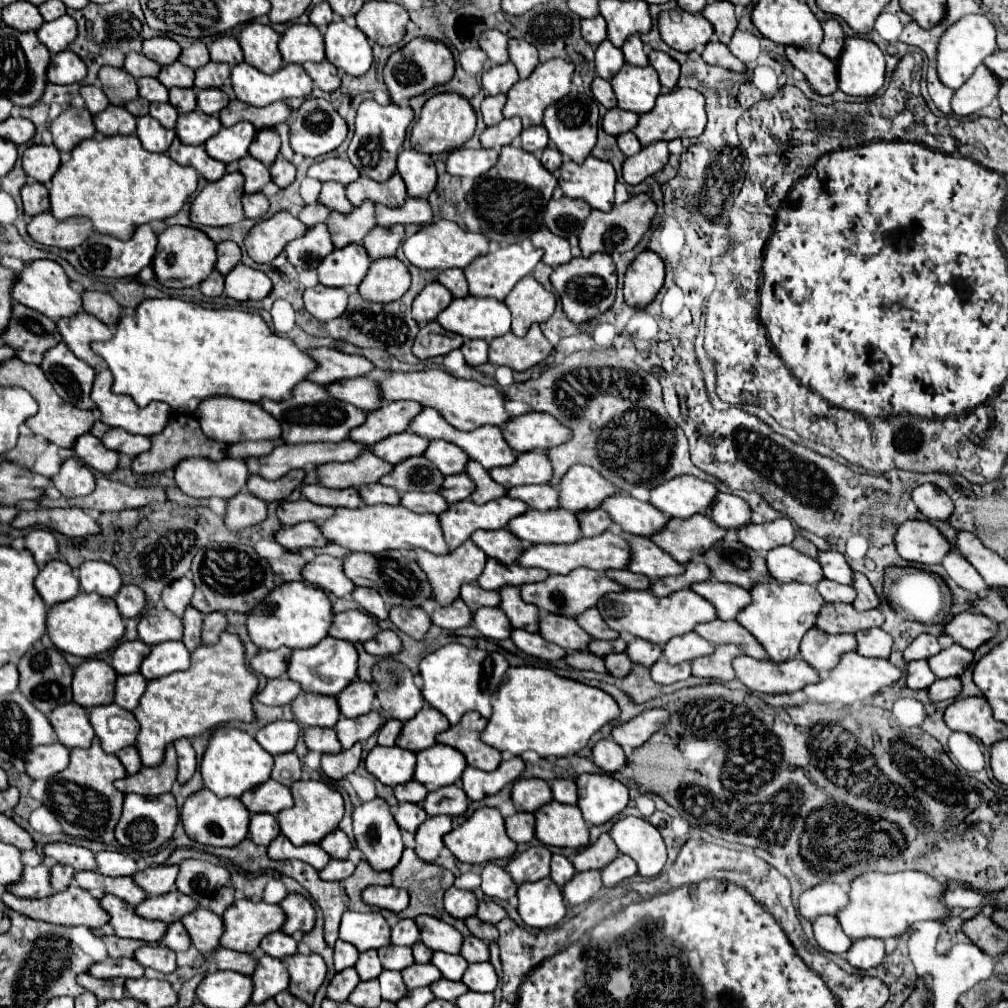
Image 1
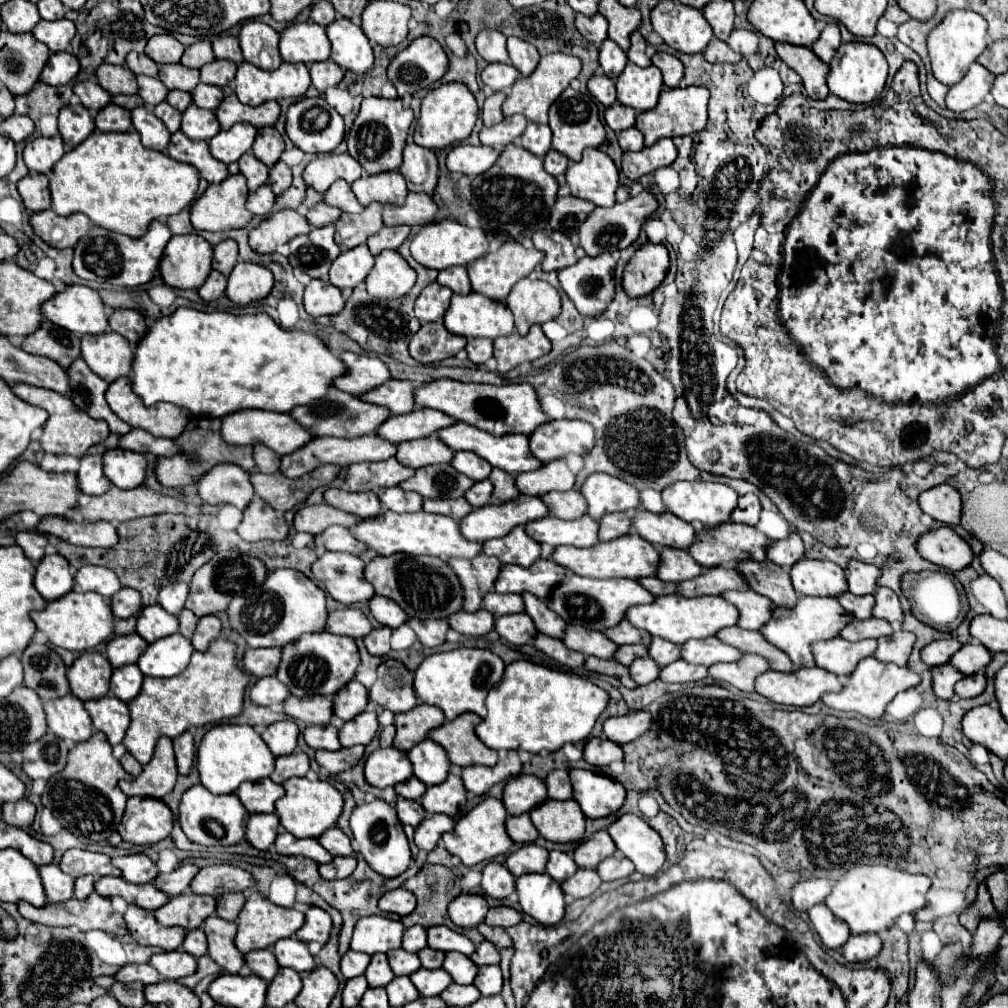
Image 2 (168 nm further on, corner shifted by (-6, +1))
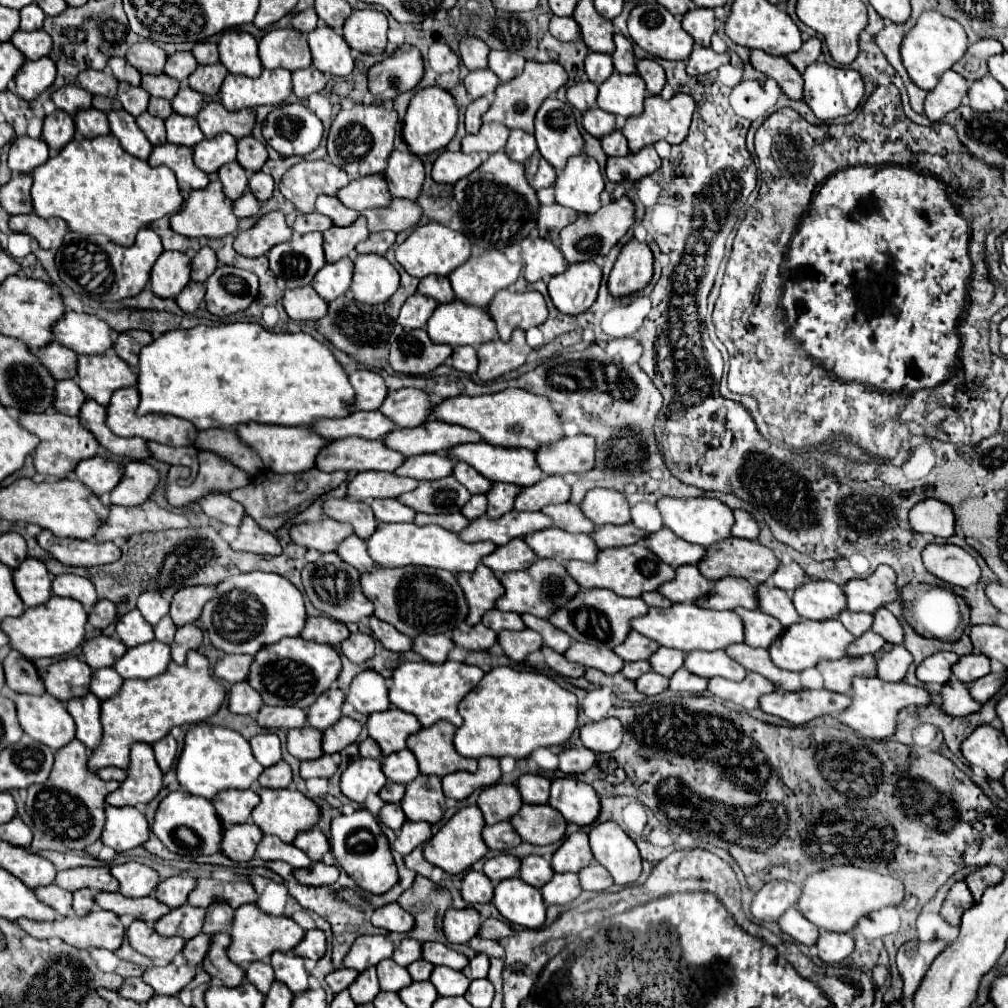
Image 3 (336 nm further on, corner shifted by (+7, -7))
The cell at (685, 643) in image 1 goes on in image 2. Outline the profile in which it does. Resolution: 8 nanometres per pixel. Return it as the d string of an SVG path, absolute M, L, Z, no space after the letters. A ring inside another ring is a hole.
M716 637L710 639L690 639L690 643L682 645L682 659L688 663L698 663L698 665L714 665L720 661L738 661L740 651L722 643Z

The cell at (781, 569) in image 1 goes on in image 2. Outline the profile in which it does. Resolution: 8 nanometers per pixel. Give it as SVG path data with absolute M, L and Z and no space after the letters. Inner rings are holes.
M804 557L792 565L790 579L798 595L836 597L848 589L844 569L832 561Z

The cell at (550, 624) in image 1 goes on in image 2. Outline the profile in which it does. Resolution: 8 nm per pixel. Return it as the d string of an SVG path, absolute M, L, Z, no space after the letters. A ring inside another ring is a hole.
M566 625L564 629L564 637L562 643L566 643L566 647L594 657L602 657L602 659L610 659L614 655L614 651L618 649L616 643L610 643L610 639L600 633L600 631L590 631L586 627L578 627L578 625Z

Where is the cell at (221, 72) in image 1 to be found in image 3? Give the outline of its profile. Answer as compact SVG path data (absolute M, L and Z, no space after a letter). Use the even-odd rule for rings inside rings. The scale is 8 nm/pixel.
M217 63L217 65L205 65L205 67L197 67L191 75L189 75L189 85L203 93L203 95L217 95L219 93L219 87L223 83L227 75L227 69Z

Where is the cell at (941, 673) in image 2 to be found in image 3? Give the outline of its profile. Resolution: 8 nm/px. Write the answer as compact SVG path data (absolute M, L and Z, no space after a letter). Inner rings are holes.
M953 677L947 685L943 685L941 697L943 697L943 711L953 717L965 717L977 713L983 707L971 697L969 685L961 683L957 677Z

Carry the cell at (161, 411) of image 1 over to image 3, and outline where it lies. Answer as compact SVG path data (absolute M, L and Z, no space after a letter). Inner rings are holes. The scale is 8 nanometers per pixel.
M127 387L127 389L119 389L113 393L111 403L107 407L107 425L115 435L121 437L141 437L145 441L157 441L163 445L173 445L173 447L183 447L183 445L193 445L195 437L197 437L197 429L179 417L173 415L161 415L161 413L149 413L143 417L137 417L137 403L139 403L139 395L137 395L137 387Z

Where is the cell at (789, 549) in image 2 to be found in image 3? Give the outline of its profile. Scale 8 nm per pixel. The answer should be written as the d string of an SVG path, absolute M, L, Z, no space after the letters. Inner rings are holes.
M781 563L781 567L773 573L771 581L775 583L775 587L779 587L787 593L793 593L797 587L801 587L801 583L807 581L807 575L797 563L791 563L791 565Z

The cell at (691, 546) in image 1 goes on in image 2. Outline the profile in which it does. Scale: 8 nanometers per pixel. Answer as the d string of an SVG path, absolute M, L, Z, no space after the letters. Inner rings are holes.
M722 523L722 527L714 527L714 531L702 527L688 551L704 569L708 569L716 565L734 565L744 559L764 561L768 543L770 539L756 527Z

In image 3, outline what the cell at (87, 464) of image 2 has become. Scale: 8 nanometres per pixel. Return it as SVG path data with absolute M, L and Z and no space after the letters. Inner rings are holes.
M95 455L91 459L85 459L77 465L75 475L79 481L83 481L93 493L105 495L109 493L123 477L123 465L115 463L107 457Z

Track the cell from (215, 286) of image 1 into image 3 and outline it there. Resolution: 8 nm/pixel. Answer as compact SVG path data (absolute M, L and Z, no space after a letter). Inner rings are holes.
M189 281L187 287L175 297L175 303L185 311L185 313L195 313L197 307L201 305L205 297L205 285L197 281Z

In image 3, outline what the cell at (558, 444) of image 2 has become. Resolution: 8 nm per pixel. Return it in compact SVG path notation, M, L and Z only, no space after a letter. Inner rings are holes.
M589 435L563 437L537 451L537 463L545 475L583 475L595 467L595 439Z

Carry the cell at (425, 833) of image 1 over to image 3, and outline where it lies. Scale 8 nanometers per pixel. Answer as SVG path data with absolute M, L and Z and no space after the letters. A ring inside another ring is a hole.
M405 821L395 843L393 849L401 855L409 855L417 845L425 845L431 837L431 825L429 823L409 823Z

